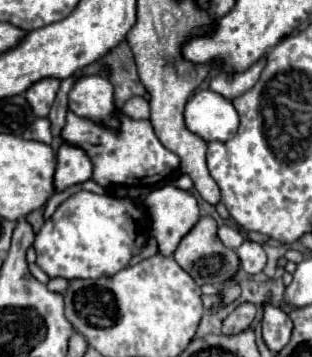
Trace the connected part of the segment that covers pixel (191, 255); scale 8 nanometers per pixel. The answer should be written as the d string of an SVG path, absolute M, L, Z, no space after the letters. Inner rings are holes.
M203 216L195 228L181 240L177 252L173 254L173 258L177 260L177 264L187 270L195 282L201 284L213 284L213 286L221 286L227 280L235 278L239 274L239 256L235 254L235 250L225 248L223 242L217 236L217 222L211 216Z

